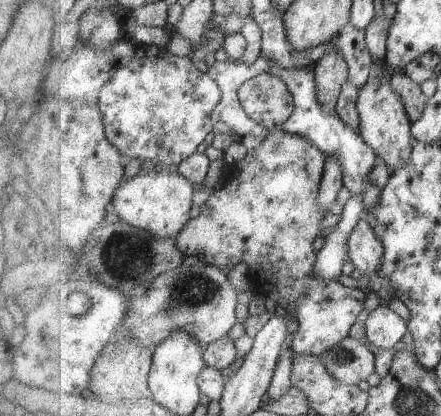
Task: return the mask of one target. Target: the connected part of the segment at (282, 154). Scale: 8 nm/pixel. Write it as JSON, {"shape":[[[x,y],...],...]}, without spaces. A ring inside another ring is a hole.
{"shape":[[[269,73],[260,74],[251,80],[245,81],[240,86],[237,98],[242,102],[242,107],[246,110],[248,116],[253,121],[267,128],[269,133],[259,148],[248,151],[247,156],[234,166],[235,172],[233,172],[231,180],[226,180],[223,186],[213,191],[208,199],[200,206],[201,212],[198,216],[191,219],[187,223],[187,226],[178,234],[176,245],[184,255],[196,256],[199,260],[206,262],[208,265],[216,266],[217,268],[225,268],[225,266],[227,266],[231,269],[235,268],[237,264],[246,264],[248,280],[252,286],[256,288],[256,293],[266,298],[272,298],[277,305],[284,308],[285,311],[292,313],[298,321],[298,329],[293,333],[292,345],[290,348],[293,349],[297,355],[315,355],[319,357],[329,349],[336,347],[344,338],[350,336],[351,329],[357,322],[357,316],[365,310],[365,303],[368,299],[368,294],[365,294],[361,289],[358,290],[356,288],[345,287],[339,281],[326,281],[314,275],[314,266],[318,261],[318,252],[313,248],[313,242],[326,233],[327,230],[324,228],[323,220],[325,220],[327,213],[330,213],[327,212],[318,201],[318,196],[320,195],[320,182],[323,180],[324,170],[326,169],[325,165],[328,162],[328,158],[327,155],[321,152],[321,149],[317,148],[317,145],[314,145],[310,140],[284,131],[284,124],[289,120],[294,108],[294,104],[291,102],[293,100],[292,92],[289,90],[284,80]]]}

